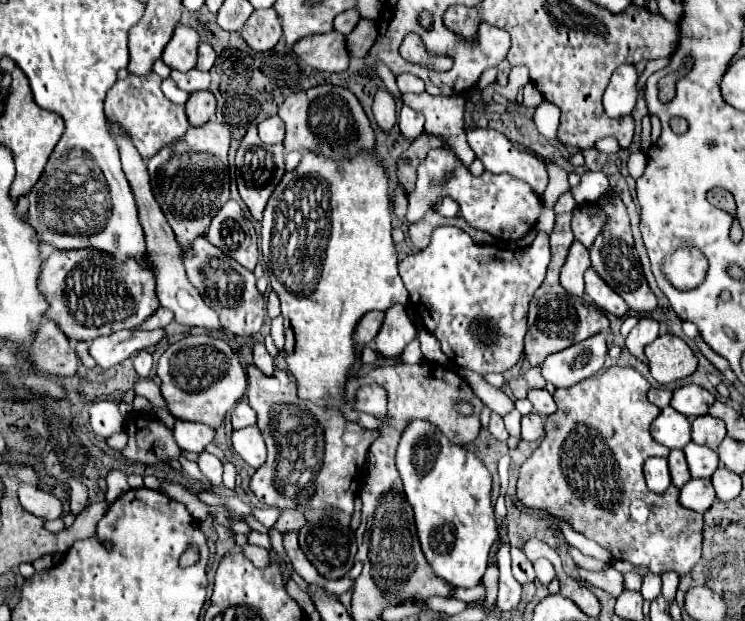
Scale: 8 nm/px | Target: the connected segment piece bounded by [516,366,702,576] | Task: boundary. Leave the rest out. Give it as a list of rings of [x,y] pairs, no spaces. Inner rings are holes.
[[[612,366],[612,368],[606,368],[602,374],[598,376],[592,376],[592,378],[586,378],[578,384],[574,384],[572,388],[558,388],[554,392],[554,400],[558,404],[558,412],[548,416],[546,418],[546,436],[544,440],[540,442],[540,446],[534,450],[534,454],[520,466],[520,478],[518,478],[518,486],[516,486],[516,496],[518,500],[528,506],[528,508],[540,508],[540,510],[546,510],[550,512],[552,516],[556,518],[562,518],[566,524],[570,524],[576,532],[580,532],[582,536],[598,542],[600,546],[604,546],[606,550],[612,552],[614,560],[626,560],[626,562],[632,562],[636,566],[648,566],[654,574],[664,574],[664,572],[678,572],[680,576],[690,572],[696,562],[700,560],[700,552],[702,552],[702,514],[696,514],[694,510],[688,510],[684,508],[680,502],[678,502],[678,490],[666,490],[664,494],[656,494],[652,490],[648,490],[646,482],[644,482],[644,474],[642,474],[642,466],[644,466],[644,460],[648,460],[650,456],[660,456],[660,458],[668,458],[668,448],[658,444],[648,428],[652,424],[652,420],[660,414],[660,410],[648,402],[646,394],[650,390],[650,384],[646,382],[646,378],[642,378],[634,368],[622,368],[622,366]],[[616,468],[618,468],[618,476],[620,476],[620,498],[616,500]]]

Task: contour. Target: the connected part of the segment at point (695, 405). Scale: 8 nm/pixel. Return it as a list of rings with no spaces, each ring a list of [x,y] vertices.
[[[688,384],[678,390],[674,390],[670,406],[678,412],[708,412],[708,408],[714,404],[714,394],[710,394],[706,388]]]

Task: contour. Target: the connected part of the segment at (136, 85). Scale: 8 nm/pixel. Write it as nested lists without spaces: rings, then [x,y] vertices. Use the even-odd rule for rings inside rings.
[[[128,74],[124,80],[118,80],[112,86],[104,102],[106,118],[112,122],[118,122],[132,136],[144,160],[154,156],[160,148],[180,140],[190,128],[190,122],[186,120],[186,114],[184,114],[184,106],[176,106],[170,100],[166,100],[166,96],[160,90],[160,82],[162,78],[156,74],[150,74],[150,76]]]

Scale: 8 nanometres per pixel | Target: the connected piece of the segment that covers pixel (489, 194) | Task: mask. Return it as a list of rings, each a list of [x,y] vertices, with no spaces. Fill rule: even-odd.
[[[438,148],[432,150],[428,154],[428,160],[424,160],[418,168],[418,182],[416,182],[416,190],[408,198],[406,220],[416,222],[416,218],[424,216],[430,198],[442,198],[446,194],[460,204],[460,216],[464,216],[464,220],[470,226],[484,230],[504,242],[524,238],[536,226],[544,208],[540,196],[532,192],[532,188],[526,182],[512,178],[508,174],[486,172],[482,176],[472,176],[470,170],[458,162],[458,158],[450,148]]]

